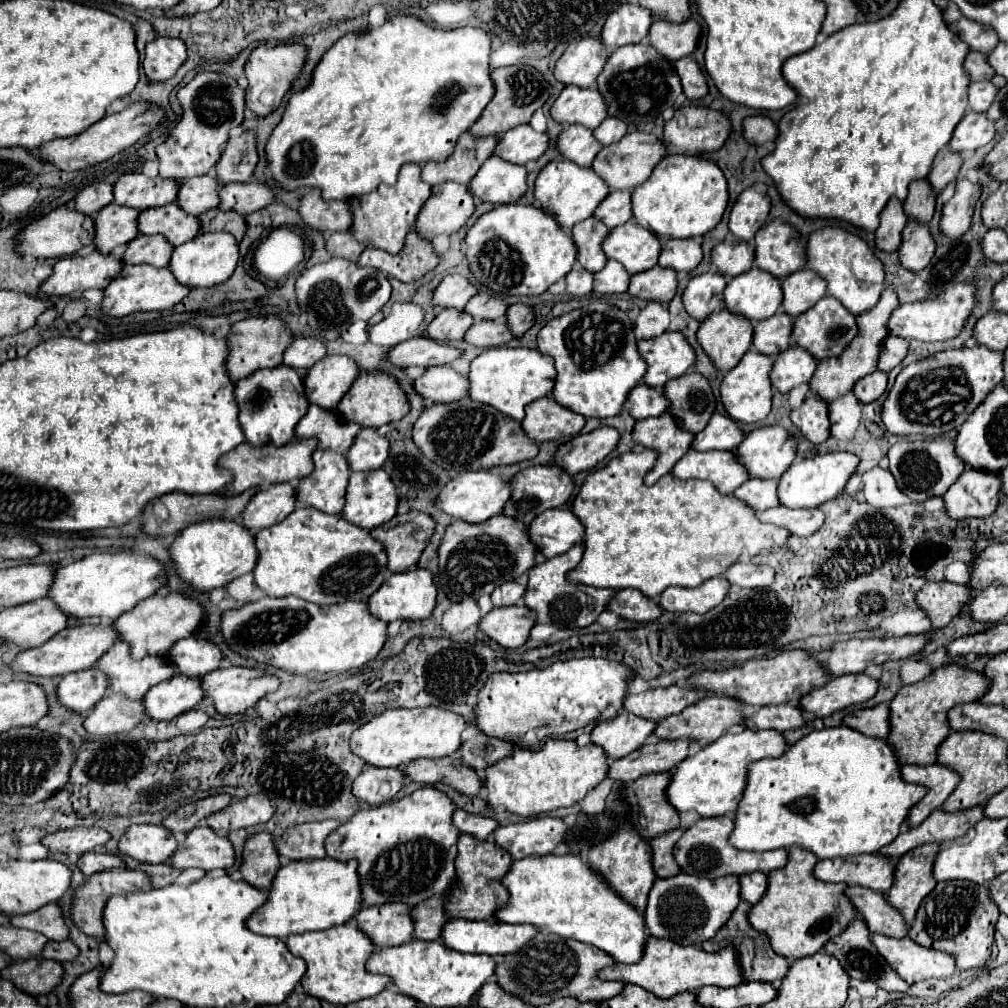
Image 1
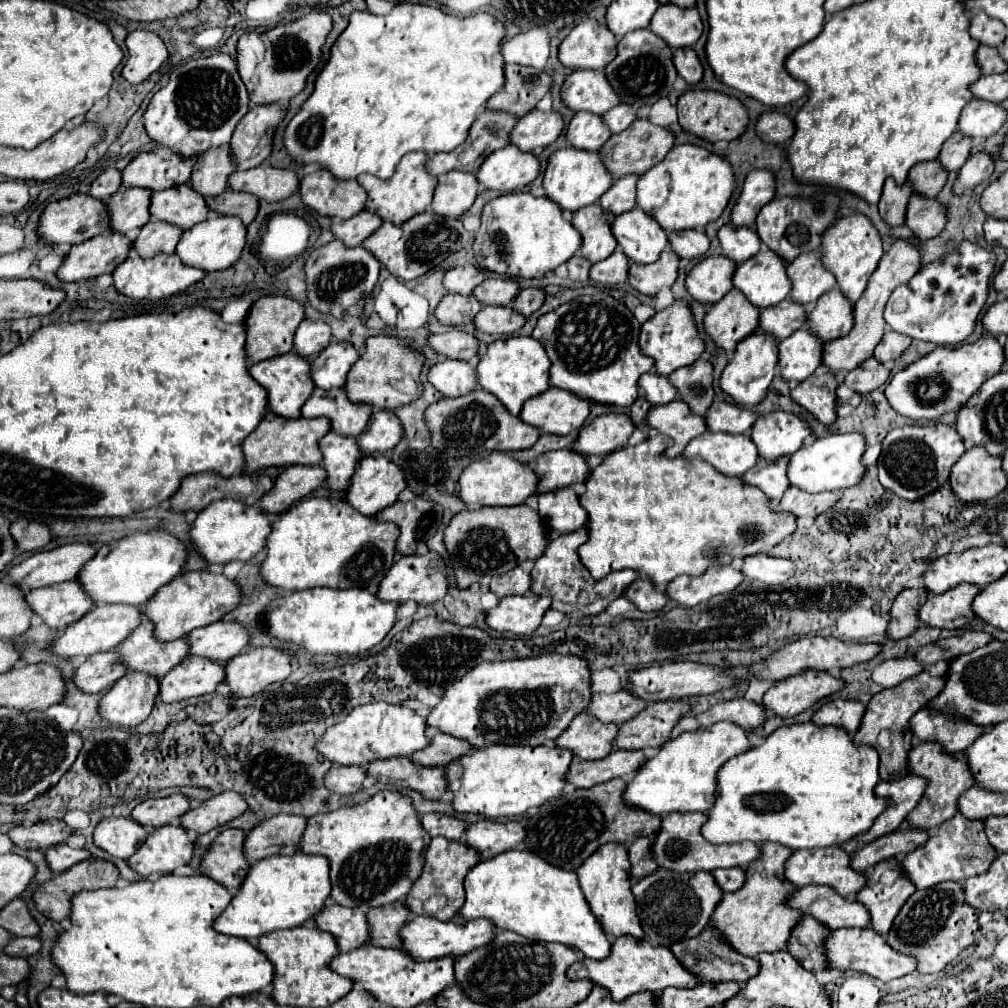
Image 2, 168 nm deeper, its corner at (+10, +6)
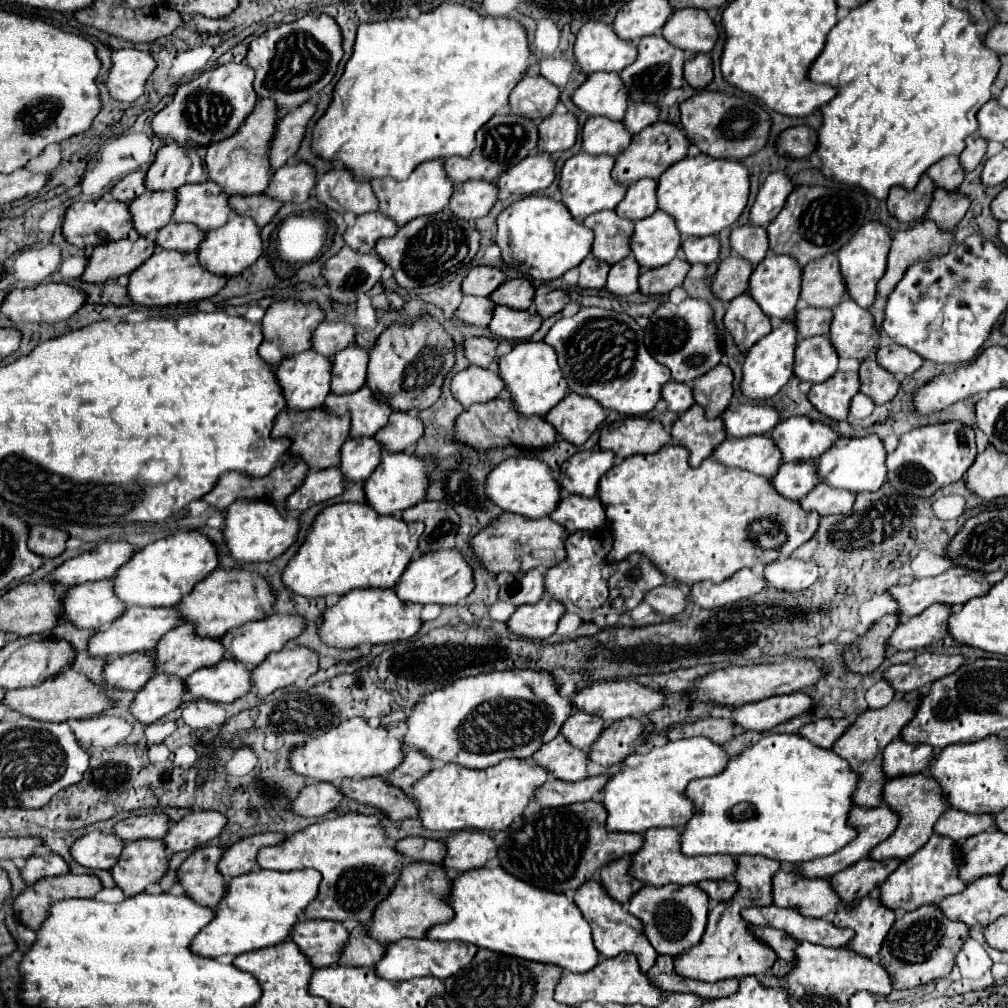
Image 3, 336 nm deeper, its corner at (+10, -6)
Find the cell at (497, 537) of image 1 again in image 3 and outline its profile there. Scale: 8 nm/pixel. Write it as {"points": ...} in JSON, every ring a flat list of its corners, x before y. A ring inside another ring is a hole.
{"points":[[505,512,497,520,491,520,483,530,479,530,469,540,469,548,489,574,501,574,501,572,515,574,539,566,551,568,553,564,559,564,559,560,565,558,563,542,567,540,567,536,569,532,565,532,559,524,553,524,553,520,549,518,529,520,525,516]]}

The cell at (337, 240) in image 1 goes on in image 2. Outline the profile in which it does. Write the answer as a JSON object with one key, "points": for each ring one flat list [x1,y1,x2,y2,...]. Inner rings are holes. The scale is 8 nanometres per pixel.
{"points":[[361,210,359,214,351,216,349,220,343,220,343,222,335,222,331,226,333,234,337,240,341,240,345,246,359,246,363,244,363,240,367,236,371,236,379,226,383,224,383,220,369,212,369,210]]}

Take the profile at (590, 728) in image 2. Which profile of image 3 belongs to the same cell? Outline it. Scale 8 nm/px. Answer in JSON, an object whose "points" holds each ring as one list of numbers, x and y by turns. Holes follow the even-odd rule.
{"points":[[561,734,553,742,543,744,541,750,533,756,533,760,541,764,543,768,547,768,559,780,577,782,589,776,587,774,587,762,589,762,587,752,575,748]]}

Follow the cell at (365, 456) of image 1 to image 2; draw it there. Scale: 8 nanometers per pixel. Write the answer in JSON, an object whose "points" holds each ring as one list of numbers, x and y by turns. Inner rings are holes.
{"points":[[373,410,371,422,367,424,367,432,359,436,359,444,363,454,387,452,395,448,401,440,401,420,397,420,391,410]]}

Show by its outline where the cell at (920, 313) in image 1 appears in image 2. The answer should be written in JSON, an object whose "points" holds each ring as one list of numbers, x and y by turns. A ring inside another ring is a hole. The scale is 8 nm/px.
{"points":[[961,242,957,250,949,252,949,256,929,262,907,284,893,290,885,306,885,322,891,330,915,340,933,342,937,346,961,344,973,334,977,318,985,308,995,262,995,252,985,250,975,242]]}

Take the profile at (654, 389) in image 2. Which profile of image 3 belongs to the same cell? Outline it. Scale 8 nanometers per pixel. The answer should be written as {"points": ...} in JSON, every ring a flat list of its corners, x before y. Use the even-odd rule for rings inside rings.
{"points":[[665,382,661,388,661,398,667,402,667,410,675,414,683,414,687,408,693,406,693,396,691,396,691,386,679,384,679,382]]}

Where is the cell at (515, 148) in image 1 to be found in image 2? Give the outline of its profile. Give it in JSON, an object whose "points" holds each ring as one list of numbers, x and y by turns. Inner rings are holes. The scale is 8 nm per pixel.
{"points":[[531,110,515,126,511,134,511,144,521,148,523,152,531,152,535,148,549,146,551,142,555,142,563,132,563,128,565,128,565,122,559,112]]}

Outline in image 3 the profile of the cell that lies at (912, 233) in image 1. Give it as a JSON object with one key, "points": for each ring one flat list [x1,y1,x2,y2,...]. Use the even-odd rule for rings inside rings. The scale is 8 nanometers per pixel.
{"points":[[937,188,923,220,933,220,937,228,941,228,941,232,953,232,959,220,965,216,967,208,967,196,963,196,961,192,947,192,943,188]]}

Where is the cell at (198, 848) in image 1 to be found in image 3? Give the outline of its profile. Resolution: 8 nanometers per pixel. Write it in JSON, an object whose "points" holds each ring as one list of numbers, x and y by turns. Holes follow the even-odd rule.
{"points":[[135,840,125,844,121,860,111,868,117,886,135,896,145,892,153,882,159,882,169,870,169,854,163,840]]}

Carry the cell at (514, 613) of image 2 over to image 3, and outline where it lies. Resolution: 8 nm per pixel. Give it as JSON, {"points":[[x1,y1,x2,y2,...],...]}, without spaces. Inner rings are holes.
{"points":[[543,596,533,606,519,606,507,620,507,628,511,634,527,640,545,640,555,632,561,616,561,604,557,604,557,600,549,600,547,596]]}

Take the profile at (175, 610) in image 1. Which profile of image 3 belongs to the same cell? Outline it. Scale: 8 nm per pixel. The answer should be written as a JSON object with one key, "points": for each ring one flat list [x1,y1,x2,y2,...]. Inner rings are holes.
{"points":[[215,570,205,580,201,580,189,596,185,596,175,608,181,614,185,624,193,624,197,636,203,638,221,638,231,628,237,628,245,622,261,620,271,612,273,594,259,574,247,570]]}

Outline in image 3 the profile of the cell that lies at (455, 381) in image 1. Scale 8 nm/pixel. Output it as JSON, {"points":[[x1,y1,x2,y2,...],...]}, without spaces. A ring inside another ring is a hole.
{"points":[[469,366,451,378,451,394,463,408,469,408,477,402,489,402,497,398,503,390,501,378,493,370,483,370]]}

